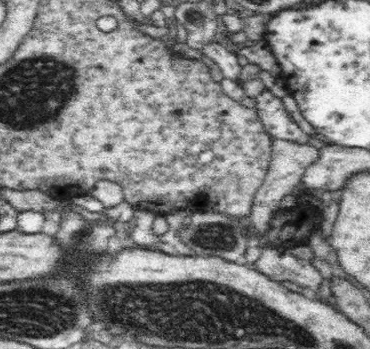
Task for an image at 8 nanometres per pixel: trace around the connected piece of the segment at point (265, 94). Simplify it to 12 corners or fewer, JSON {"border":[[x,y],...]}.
{"border":[[267,87],[253,98],[269,136],[301,145],[305,133]]}

